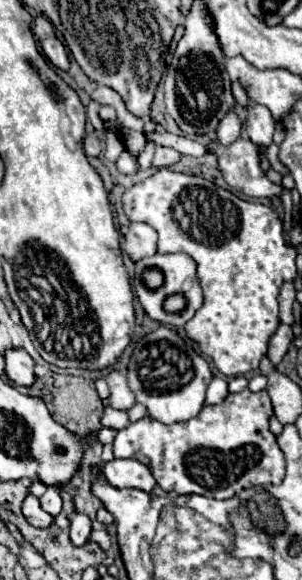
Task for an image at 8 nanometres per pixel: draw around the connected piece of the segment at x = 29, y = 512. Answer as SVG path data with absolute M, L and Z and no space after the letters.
M27 495L27 499L23 501L21 509L23 509L25 519L27 519L33 527L47 529L47 527L51 527L51 525L53 525L53 521L55 521L55 517L53 517L53 515L49 515L47 511L43 511L43 509L41 509L39 499L37 499L37 497L33 497L33 495Z

